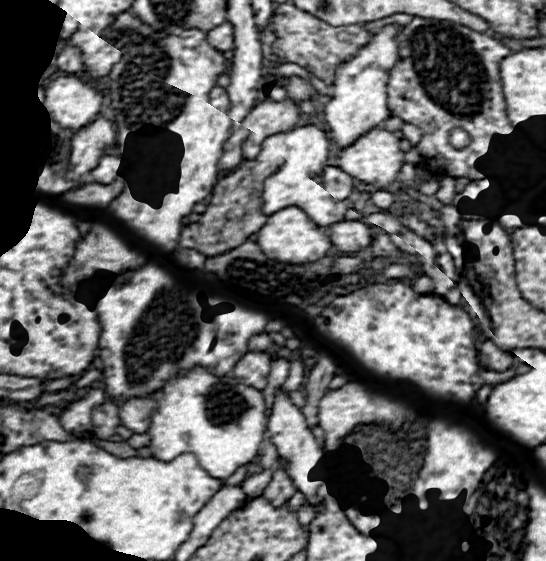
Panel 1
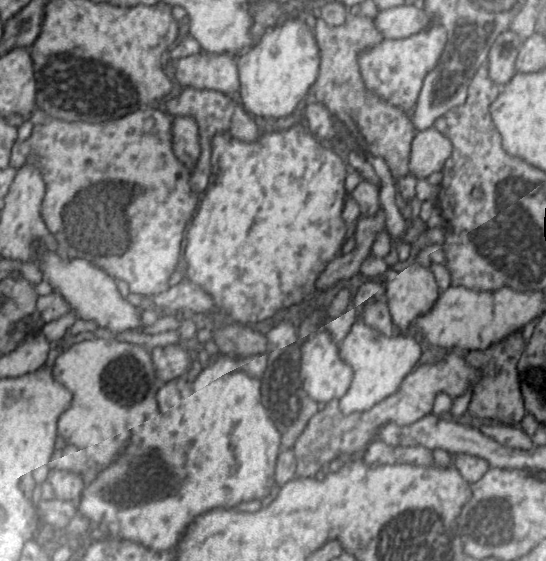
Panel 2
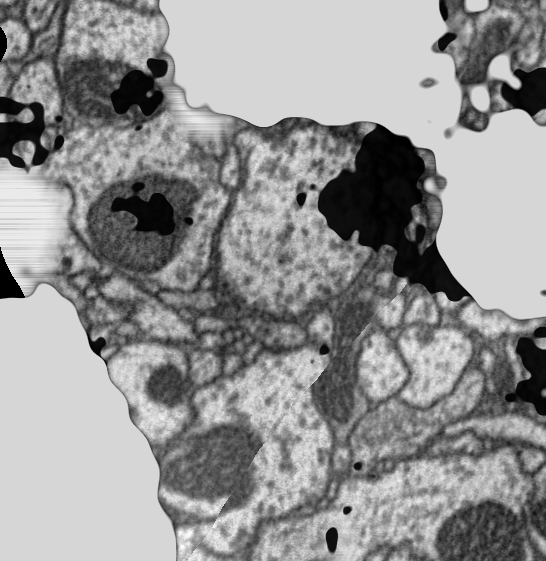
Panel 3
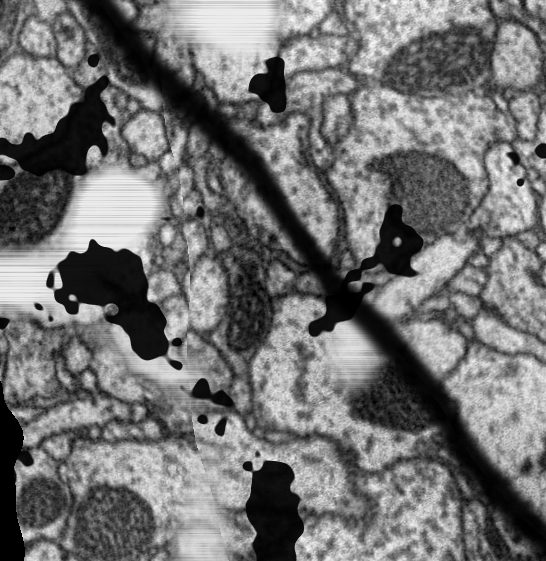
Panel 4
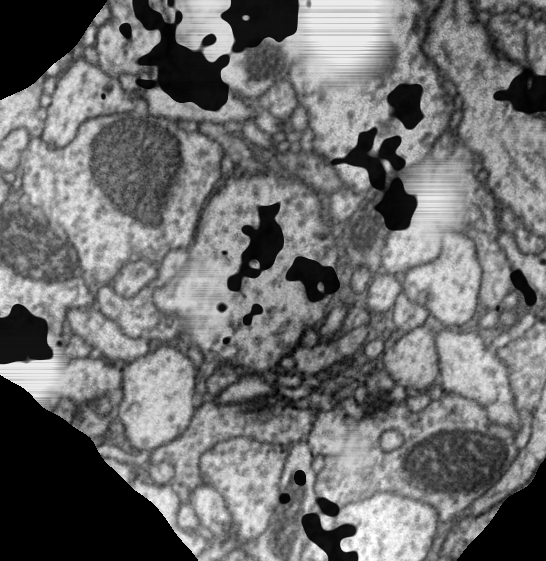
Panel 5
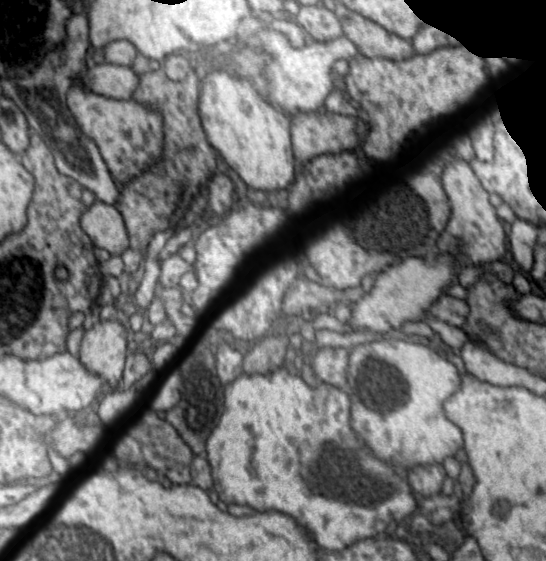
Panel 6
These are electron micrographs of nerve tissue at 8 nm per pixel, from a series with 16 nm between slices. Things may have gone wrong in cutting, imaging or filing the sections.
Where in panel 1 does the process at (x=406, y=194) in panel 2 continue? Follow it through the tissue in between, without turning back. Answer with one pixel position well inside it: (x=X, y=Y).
(x=449, y=216)

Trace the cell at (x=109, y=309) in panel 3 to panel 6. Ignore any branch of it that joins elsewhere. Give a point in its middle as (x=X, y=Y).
(x=453, y=311)

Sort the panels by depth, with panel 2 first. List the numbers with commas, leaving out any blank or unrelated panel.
2, 6, 4, 1, 5, 3

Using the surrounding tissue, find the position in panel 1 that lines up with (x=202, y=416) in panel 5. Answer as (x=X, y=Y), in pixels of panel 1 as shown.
(x=513, y=339)

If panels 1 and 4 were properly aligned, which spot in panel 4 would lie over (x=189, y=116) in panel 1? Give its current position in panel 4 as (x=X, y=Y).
(x=127, y=481)

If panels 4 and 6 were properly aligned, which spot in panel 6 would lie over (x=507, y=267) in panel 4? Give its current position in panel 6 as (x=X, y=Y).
(x=486, y=300)

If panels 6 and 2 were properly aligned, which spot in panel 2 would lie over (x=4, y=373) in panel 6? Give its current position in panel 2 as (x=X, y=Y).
(x=512, y=306)

